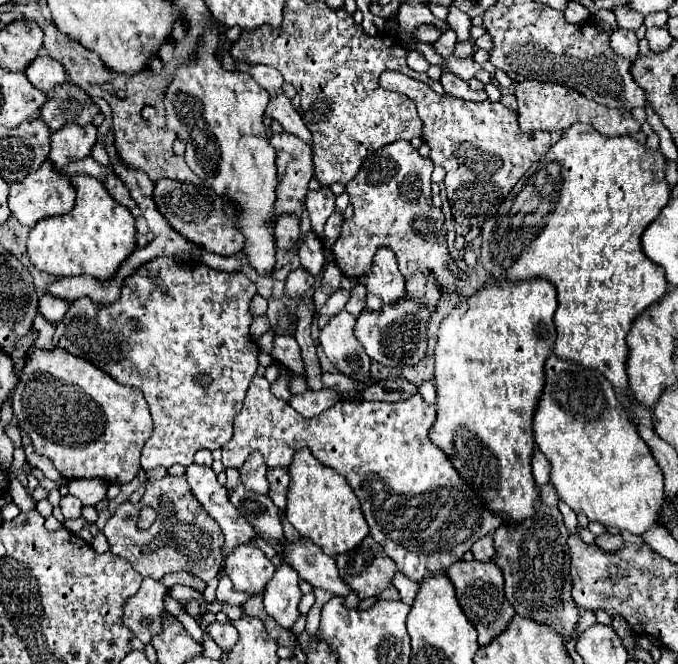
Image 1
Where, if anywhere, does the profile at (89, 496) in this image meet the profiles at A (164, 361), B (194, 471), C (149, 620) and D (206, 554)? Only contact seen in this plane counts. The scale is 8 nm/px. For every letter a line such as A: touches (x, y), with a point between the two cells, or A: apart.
A: apart
B: apart
C: apart
D: apart

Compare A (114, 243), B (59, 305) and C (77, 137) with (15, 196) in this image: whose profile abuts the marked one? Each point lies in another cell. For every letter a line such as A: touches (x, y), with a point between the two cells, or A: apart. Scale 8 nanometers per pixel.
A: touches (65, 213)
B: apart
C: touches (53, 163)

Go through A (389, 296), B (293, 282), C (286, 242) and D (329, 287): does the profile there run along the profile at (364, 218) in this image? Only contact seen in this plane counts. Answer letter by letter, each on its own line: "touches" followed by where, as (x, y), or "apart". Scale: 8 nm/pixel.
A: touches (395, 260)
B: apart
C: apart
D: touches (337, 267)

